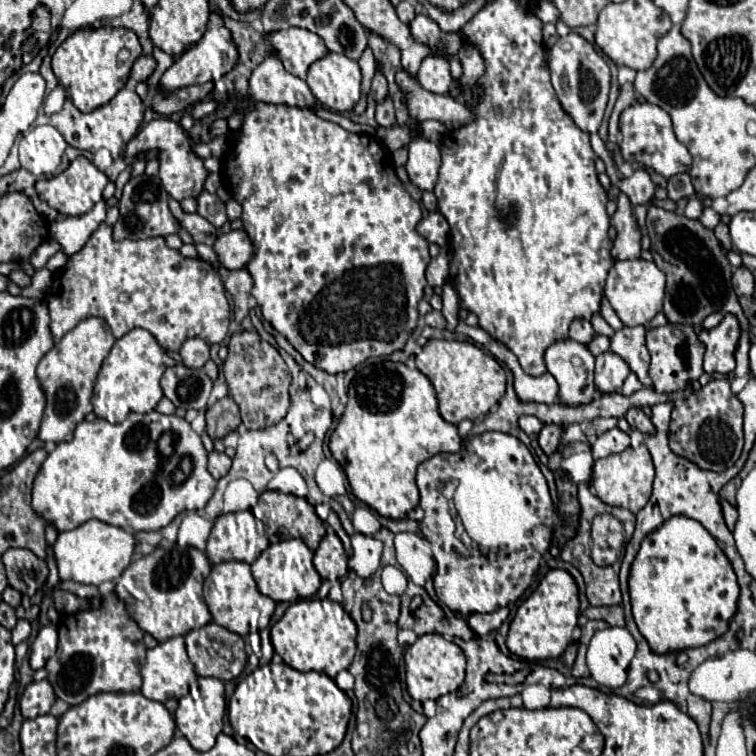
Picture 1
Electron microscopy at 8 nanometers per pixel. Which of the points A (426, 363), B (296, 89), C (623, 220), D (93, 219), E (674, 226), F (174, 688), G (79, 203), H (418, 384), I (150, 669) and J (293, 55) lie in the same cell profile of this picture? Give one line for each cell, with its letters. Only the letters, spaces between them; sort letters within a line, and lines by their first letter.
A
B
C
D
E
F I
G
H
J

